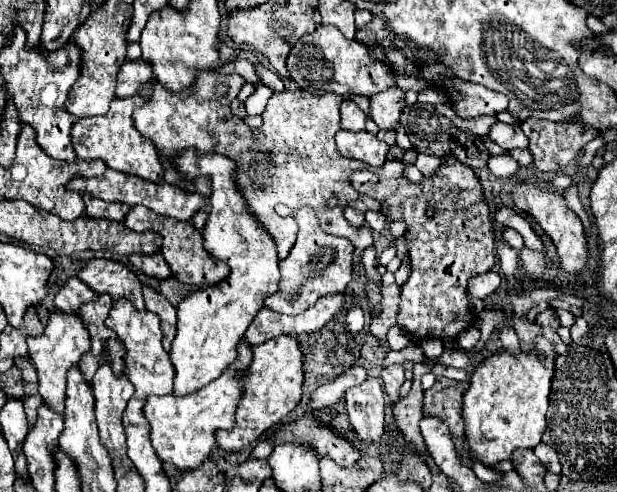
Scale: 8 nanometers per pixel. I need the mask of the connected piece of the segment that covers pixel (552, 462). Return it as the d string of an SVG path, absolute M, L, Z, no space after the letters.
M540 442L536 448L534 448L534 454L542 460L542 464L546 466L548 472L554 472L554 474L560 474L560 460L558 460L558 454L552 446Z

